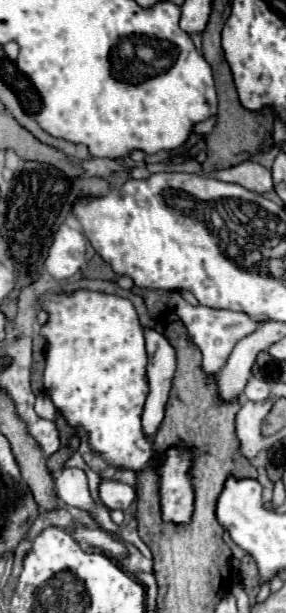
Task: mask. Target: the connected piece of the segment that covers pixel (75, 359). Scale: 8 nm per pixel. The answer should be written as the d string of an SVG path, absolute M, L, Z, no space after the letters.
M79 289L73 295L41 297L41 305L49 311L49 321L41 327L41 335L47 339L47 365L45 365L45 393L53 399L55 407L63 413L71 427L85 427L91 447L101 453L111 465L131 471L141 471L151 461L151 441L143 435L141 413L147 397L147 351L143 327L137 319L137 311L131 301L105 295L89 289Z

